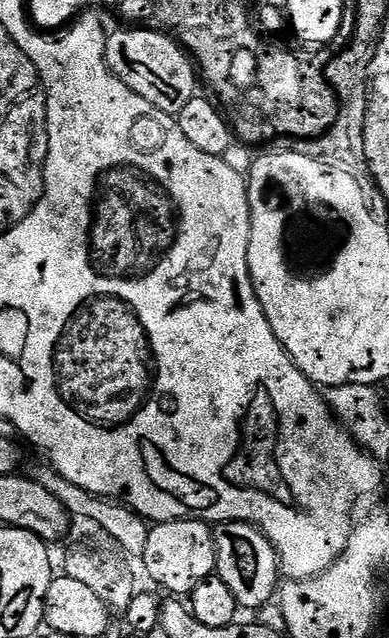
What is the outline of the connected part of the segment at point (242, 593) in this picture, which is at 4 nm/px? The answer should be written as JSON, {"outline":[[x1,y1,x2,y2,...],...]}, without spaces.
{"outline":[[228,521,214,529,214,542,218,556,216,576,228,583,228,591,236,595,239,606,243,610,257,611,271,604,280,585,280,566,278,553,262,530,246,521]]}

